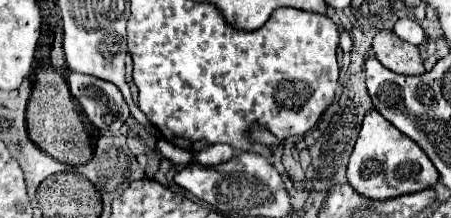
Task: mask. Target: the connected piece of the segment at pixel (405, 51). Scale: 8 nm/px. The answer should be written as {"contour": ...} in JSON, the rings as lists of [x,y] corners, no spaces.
{"contour":[[[383,29],[373,39],[375,57],[383,67],[399,75],[421,75],[425,73],[421,53],[415,45],[401,41],[393,31]]]}

